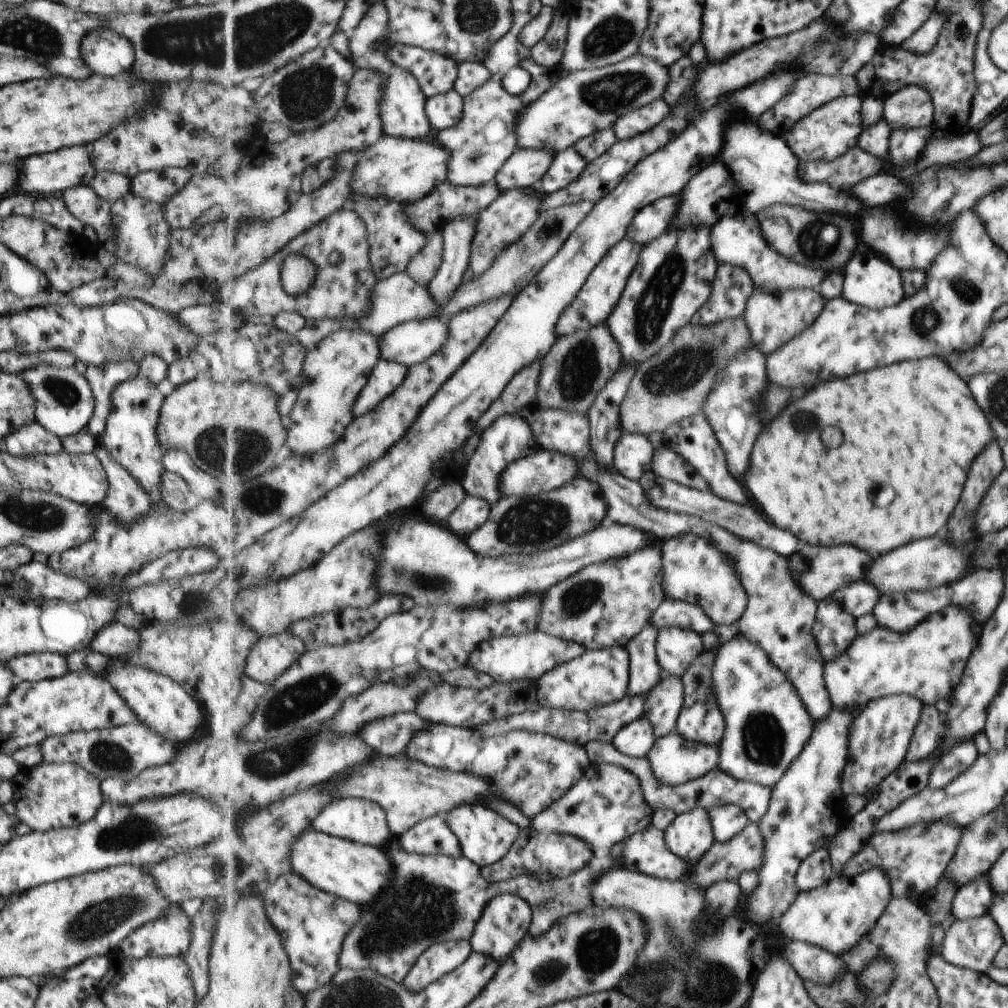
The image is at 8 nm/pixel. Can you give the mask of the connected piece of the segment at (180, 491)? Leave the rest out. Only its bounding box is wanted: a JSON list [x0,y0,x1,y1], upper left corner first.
[159,470,198,512]

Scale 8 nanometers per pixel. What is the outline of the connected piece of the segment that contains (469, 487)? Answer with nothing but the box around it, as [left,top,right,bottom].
[463,414,543,505]

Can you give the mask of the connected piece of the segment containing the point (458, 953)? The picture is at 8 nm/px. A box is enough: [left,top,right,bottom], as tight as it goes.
[404,941,474,992]

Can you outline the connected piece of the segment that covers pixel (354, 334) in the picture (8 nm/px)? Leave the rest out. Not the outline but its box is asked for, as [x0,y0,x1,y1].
[288,328,381,456]

